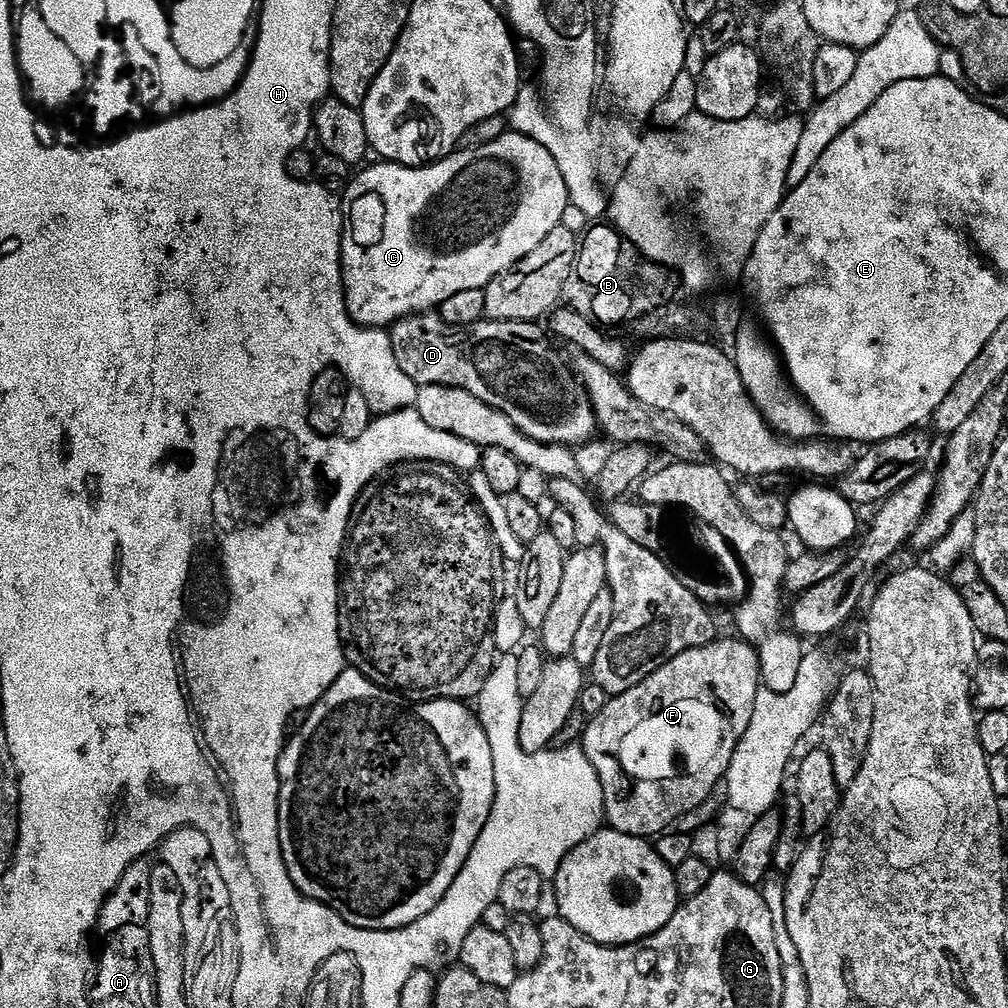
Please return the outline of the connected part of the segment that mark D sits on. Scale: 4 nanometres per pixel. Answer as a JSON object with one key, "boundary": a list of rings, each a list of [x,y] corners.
{"boundary":[[[417,314],[407,316],[404,320],[391,325],[390,335],[394,346],[394,358],[398,358],[402,374],[406,374],[406,378],[410,378],[416,385],[433,384],[466,390],[474,394],[474,398],[482,398],[486,406],[494,406],[494,410],[506,414],[506,418],[510,418],[510,422],[514,422],[514,426],[518,426],[518,430],[522,430],[526,438],[534,438],[534,442],[565,446],[586,444],[598,432],[592,403],[582,391],[565,357],[563,360],[548,345],[549,337],[543,327],[539,328],[540,326],[539,323],[526,320],[485,318],[465,328],[452,328],[439,314]]]}

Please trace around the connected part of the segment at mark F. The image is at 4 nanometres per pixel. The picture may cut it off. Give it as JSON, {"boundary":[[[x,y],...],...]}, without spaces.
{"boundary":[[[717,638],[706,646],[678,654],[638,686],[611,697],[608,705],[587,721],[582,747],[602,782],[604,818],[611,831],[641,838],[659,837],[680,817],[702,806],[713,795],[716,783],[727,777],[736,743],[750,726],[756,695],[762,687],[759,654],[747,640],[735,639]]]}

